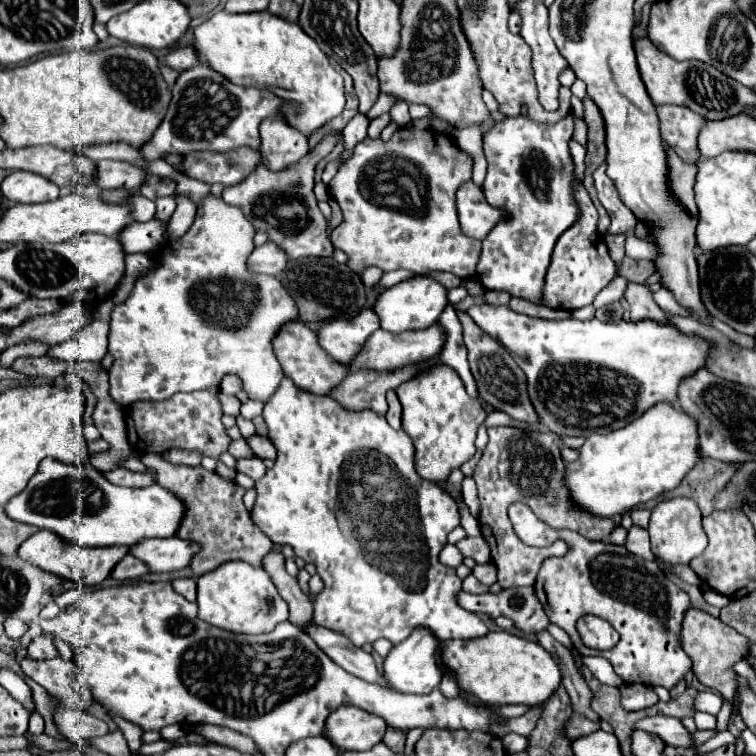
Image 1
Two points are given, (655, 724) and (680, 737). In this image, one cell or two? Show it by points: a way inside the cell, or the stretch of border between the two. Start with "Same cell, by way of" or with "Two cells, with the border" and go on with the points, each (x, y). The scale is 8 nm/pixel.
Same cell, by way of (667, 731)

